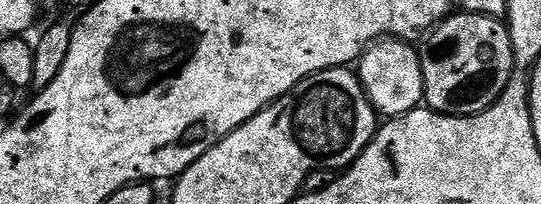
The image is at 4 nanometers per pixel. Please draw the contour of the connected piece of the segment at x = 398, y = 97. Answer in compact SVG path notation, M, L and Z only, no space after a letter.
M382 39L374 41L359 58L355 72L365 88L367 99L382 118L402 117L418 108L425 99L423 63L418 46L405 39Z

